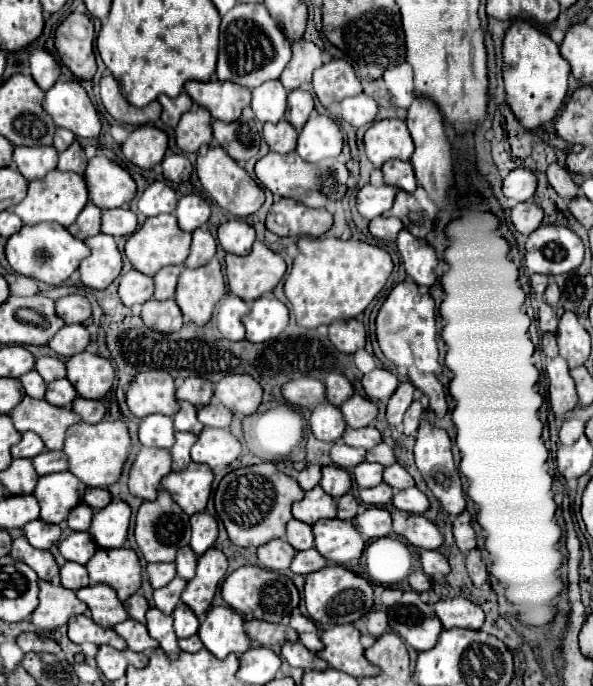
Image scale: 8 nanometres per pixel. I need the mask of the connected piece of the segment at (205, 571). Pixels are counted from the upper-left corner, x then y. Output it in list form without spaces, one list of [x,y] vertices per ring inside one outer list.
[[[210,548],[208,552],[204,552],[204,556],[198,558],[198,572],[192,580],[188,580],[188,586],[182,592],[182,602],[190,606],[196,616],[206,614],[206,610],[210,608],[226,568],[226,556],[218,548]]]

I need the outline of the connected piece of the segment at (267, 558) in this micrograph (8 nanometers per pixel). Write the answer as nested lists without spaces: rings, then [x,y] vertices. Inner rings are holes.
[[[284,538],[272,540],[272,542],[258,548],[260,566],[264,566],[268,570],[278,570],[278,572],[290,568],[294,554],[296,554],[296,550]]]

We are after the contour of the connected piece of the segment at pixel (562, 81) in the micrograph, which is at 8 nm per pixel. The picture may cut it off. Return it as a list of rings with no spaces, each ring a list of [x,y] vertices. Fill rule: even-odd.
[[[524,18],[514,20],[504,36],[502,60],[504,60],[502,78],[504,78],[506,102],[516,120],[520,122],[520,126],[536,130],[538,126],[552,122],[568,94],[570,64],[560,56],[560,50],[550,40],[550,36],[546,36],[540,28],[536,28],[532,22]]]

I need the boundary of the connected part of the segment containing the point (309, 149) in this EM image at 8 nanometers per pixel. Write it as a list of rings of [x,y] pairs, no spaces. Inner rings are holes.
[[[314,112],[298,136],[296,152],[308,162],[336,158],[342,152],[342,132],[338,124],[330,116]]]

